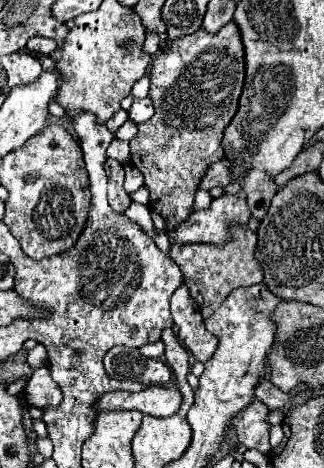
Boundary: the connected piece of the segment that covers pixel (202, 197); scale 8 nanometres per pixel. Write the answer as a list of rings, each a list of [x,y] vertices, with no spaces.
[[[198,190],[196,192],[196,198],[194,198],[194,204],[192,204],[192,210],[194,212],[196,210],[204,210],[204,208],[210,206],[210,202],[212,202],[212,196],[206,190]]]

